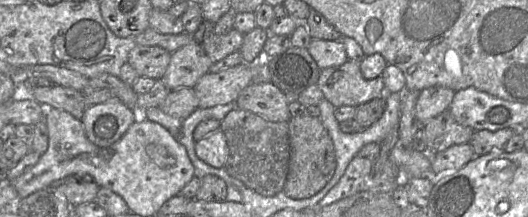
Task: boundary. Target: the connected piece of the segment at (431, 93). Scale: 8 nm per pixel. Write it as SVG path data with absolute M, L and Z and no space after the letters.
M433 86L422 90L416 102L415 114L420 123L447 111L454 98L455 91L446 88Z

